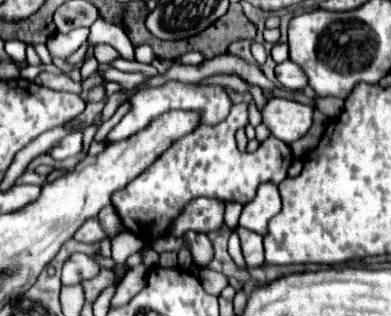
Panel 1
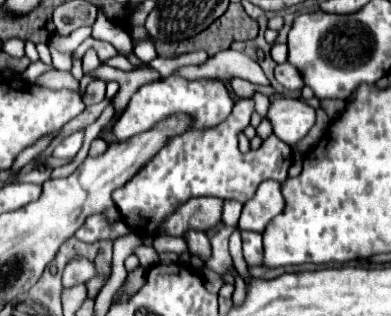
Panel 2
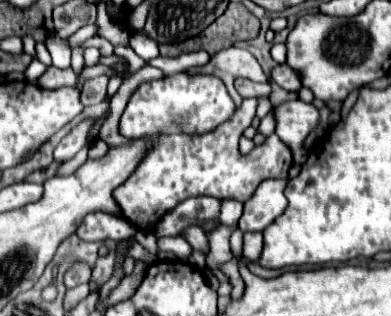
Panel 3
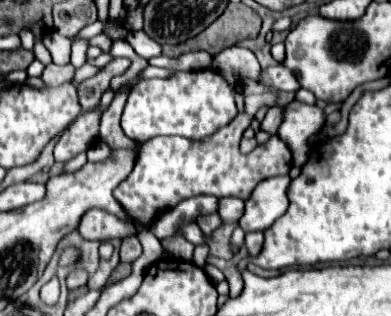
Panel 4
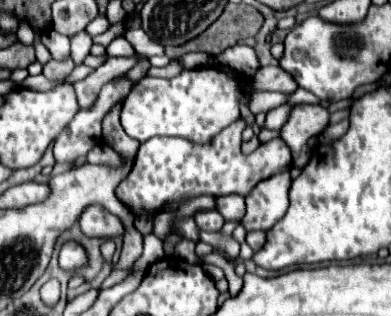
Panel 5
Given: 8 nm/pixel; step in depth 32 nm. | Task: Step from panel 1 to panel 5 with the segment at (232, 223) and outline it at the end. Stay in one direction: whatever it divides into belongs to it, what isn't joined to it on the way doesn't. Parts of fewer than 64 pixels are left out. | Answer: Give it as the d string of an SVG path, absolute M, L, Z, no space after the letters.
M230 194L224 198L216 198L216 210L222 212L226 220L242 220L246 214L246 204L244 198L238 194Z

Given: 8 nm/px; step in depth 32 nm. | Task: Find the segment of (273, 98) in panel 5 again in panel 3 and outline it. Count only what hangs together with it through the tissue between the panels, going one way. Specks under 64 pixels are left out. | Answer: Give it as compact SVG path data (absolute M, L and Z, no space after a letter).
M257 97L245 98L242 108L236 108L236 116L232 116L228 124L216 128L216 132L210 132L208 136L200 136L200 140L196 140L196 136L160 136L144 154L132 176L114 192L114 200L124 208L124 218L138 230L152 232L160 216L190 196L214 196L220 200L236 198L246 202L262 180L286 178L292 166L292 154L278 136L270 136L246 156L238 150L242 128L251 125L256 108Z

